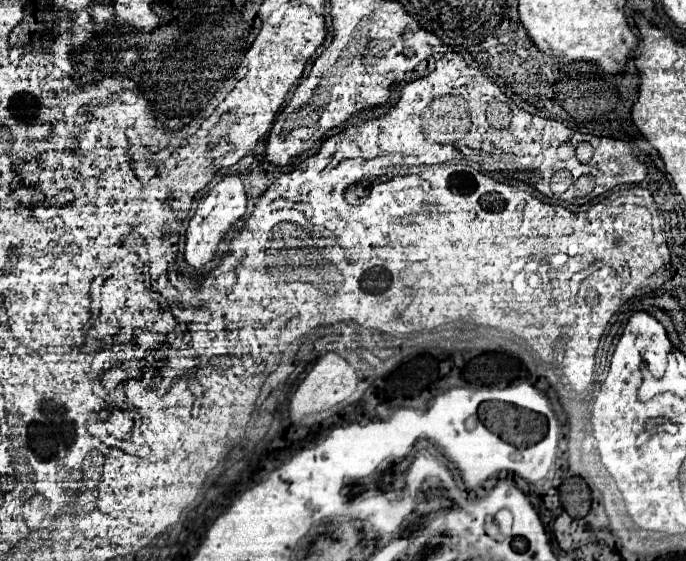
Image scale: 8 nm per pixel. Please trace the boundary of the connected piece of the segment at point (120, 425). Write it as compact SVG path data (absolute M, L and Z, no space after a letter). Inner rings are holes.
M110 408L110 414L102 414L102 420L106 420L108 432L114 434L118 440L126 438L126 434L132 430L132 418L120 408Z

